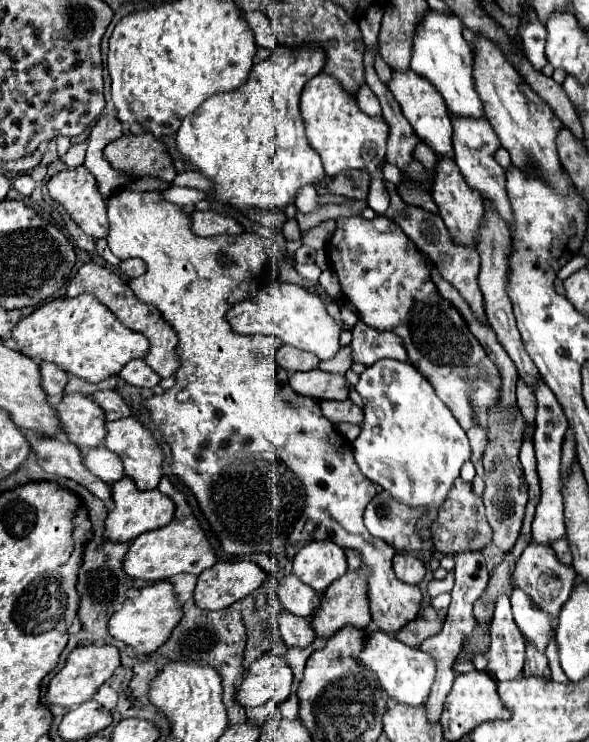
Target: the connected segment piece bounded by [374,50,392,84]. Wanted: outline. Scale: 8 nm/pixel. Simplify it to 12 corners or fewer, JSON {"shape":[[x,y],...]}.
{"shape":[[374,50],[375,69],[382,82],[390,80],[392,69]]}

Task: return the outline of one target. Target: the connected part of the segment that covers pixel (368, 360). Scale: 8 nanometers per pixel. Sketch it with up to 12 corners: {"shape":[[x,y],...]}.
{"shape":[[352,328],[354,360],[364,366],[380,358],[406,360],[404,344],[392,332]]}

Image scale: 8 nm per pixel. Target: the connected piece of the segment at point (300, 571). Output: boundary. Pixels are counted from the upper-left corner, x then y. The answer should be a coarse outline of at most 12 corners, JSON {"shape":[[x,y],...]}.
{"shape":[[308,542],[294,574],[320,594],[348,568],[334,542]]}

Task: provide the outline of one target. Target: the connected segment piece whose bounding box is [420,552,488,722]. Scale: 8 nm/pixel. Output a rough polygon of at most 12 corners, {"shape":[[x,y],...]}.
{"shape":[[482,552],[454,554],[456,584],[444,628],[420,646],[436,679],[425,703],[440,720],[451,670],[474,626],[472,606],[488,584]]}

